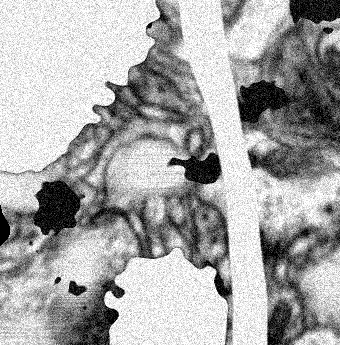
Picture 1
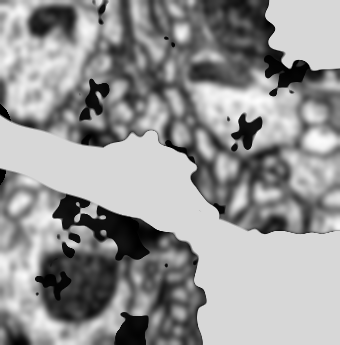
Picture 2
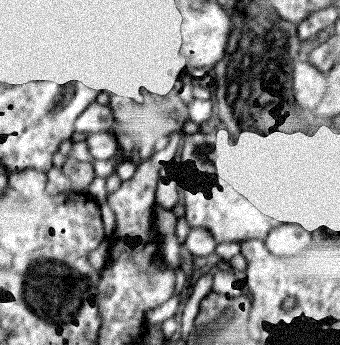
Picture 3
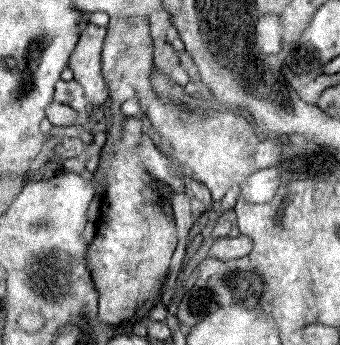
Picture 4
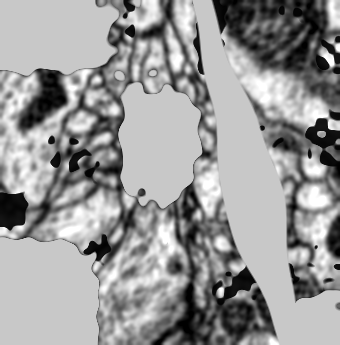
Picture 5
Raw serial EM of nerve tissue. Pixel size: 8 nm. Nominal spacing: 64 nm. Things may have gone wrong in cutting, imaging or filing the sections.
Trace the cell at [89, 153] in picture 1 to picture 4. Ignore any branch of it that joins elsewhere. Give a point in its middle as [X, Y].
[70, 93]

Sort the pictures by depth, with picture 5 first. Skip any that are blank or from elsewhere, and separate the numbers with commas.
5, 4, 3, 2, 1

